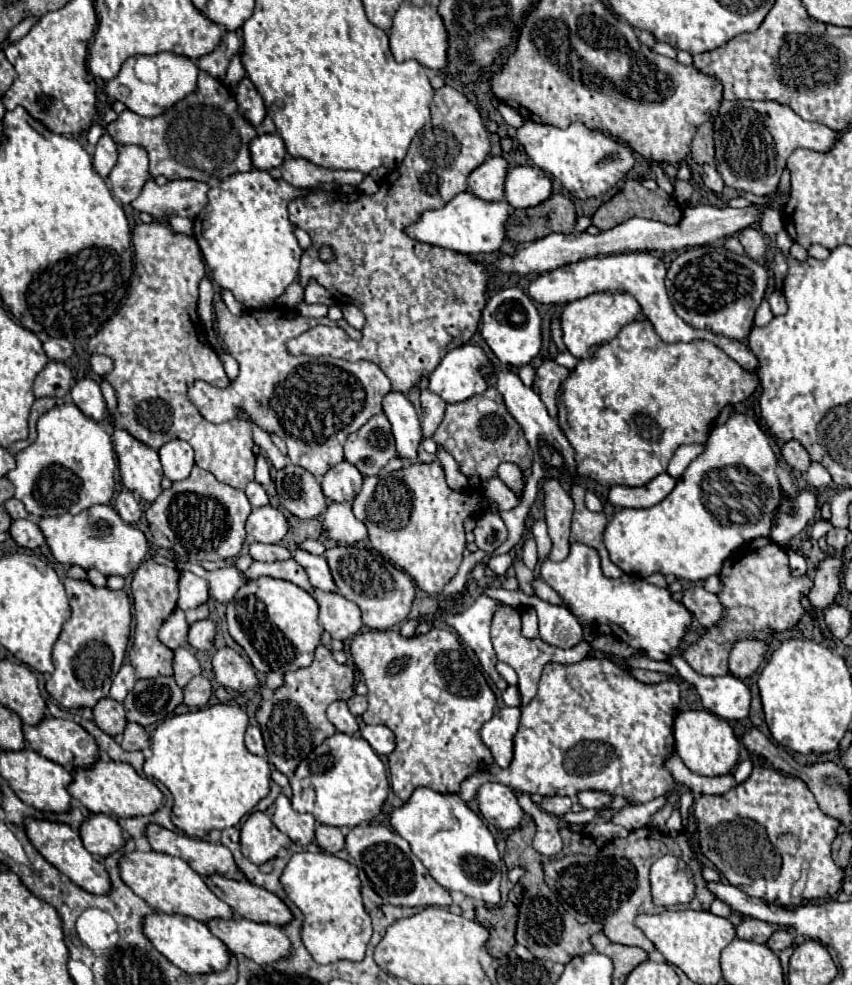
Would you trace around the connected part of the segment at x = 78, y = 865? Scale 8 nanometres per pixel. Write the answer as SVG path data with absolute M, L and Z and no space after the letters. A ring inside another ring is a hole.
M27 816L23 820L23 828L27 832L29 842L35 846L35 850L49 862L53 864L59 872L63 872L65 876L69 876L75 884L79 884L83 890L91 892L91 894L103 894L109 888L109 876L107 870L103 868L101 862L97 862L81 844L79 832L69 828L67 824L59 824L59 822L51 822L45 818L31 818Z

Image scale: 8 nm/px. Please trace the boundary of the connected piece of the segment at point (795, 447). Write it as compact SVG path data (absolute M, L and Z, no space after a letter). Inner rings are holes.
M797 440L785 442L783 448L781 448L781 454L783 454L783 460L785 460L791 468L795 468L795 470L799 470L799 472L807 472L807 468L811 466L809 452L807 452Z

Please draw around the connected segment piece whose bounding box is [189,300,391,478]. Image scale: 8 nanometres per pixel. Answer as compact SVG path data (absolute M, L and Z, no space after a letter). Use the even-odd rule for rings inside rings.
M219 300L215 304L215 316L219 322L219 336L227 348L227 352L239 362L239 378L229 384L227 388L213 388L205 382L195 382L189 390L191 402L197 406L197 410L209 420L209 422L225 422L237 418L237 406L245 408L245 412L251 416L251 420L261 426L265 432L279 434L287 444L287 454L291 464L303 466L309 470L315 478L321 478L331 466L343 462L343 444L351 432L357 432L371 416L381 414L381 402L385 394L391 392L389 378L381 372L381 368L373 362L345 362L331 356L293 356L287 350L287 342L297 338L299 334L319 326L339 326L343 328L351 338L359 340L361 332L349 326L345 320L331 322L329 318L315 320L299 316L291 308L271 308L271 310L253 310L245 312L241 316L233 316L225 302Z

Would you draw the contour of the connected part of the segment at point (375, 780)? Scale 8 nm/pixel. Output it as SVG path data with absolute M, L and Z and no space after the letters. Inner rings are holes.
M335 732L311 756L301 760L291 784L291 806L297 812L311 812L319 824L327 826L359 826L371 822L387 798L389 782L381 758L361 736Z

